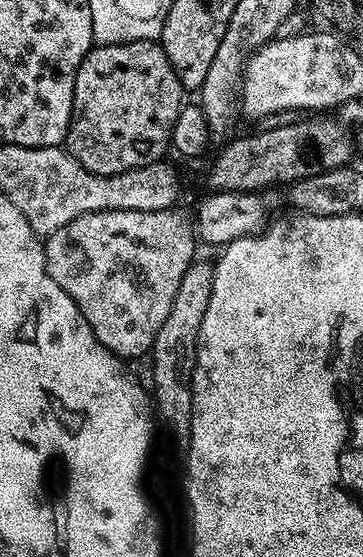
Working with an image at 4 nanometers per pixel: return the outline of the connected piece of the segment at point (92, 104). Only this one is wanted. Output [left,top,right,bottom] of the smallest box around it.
[64,42,185,177]

